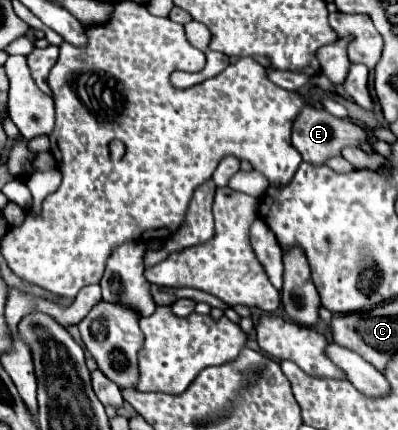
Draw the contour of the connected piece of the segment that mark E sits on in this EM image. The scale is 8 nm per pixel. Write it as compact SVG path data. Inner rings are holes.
M307 104L297 114L297 120L293 122L293 146L299 150L303 160L311 162L311 164L325 164L327 158L339 156L344 147L360 146L364 142L369 143L370 138L367 138L367 132L361 126L353 124L347 118L337 118L337 116L329 114L327 110L315 108L311 104Z

